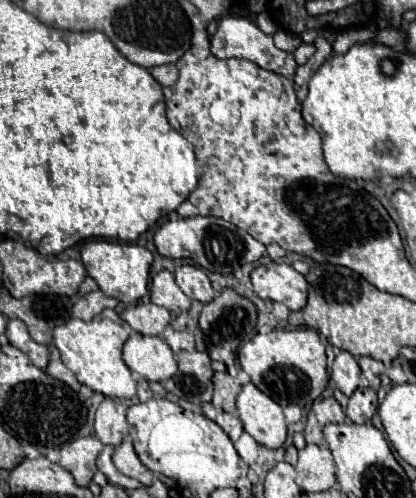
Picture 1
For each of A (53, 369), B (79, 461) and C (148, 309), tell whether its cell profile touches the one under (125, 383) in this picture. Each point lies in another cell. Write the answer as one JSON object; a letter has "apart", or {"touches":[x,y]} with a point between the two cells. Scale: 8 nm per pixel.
{"A":{"touches":[66,365]},"B":"apart","C":{"touches":[125,321]}}

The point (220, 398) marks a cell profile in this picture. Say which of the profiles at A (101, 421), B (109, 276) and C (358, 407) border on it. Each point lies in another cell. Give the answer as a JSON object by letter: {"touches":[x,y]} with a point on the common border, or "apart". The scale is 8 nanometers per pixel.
{"A":"apart","B":"apart","C":"apart"}

